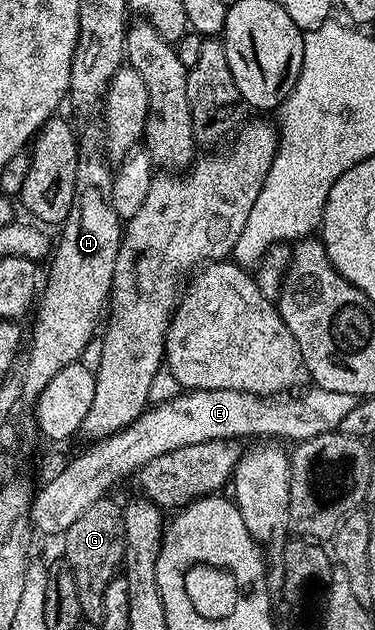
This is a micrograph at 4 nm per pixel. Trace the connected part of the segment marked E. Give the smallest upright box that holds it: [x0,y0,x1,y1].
[29,386,358,537]

